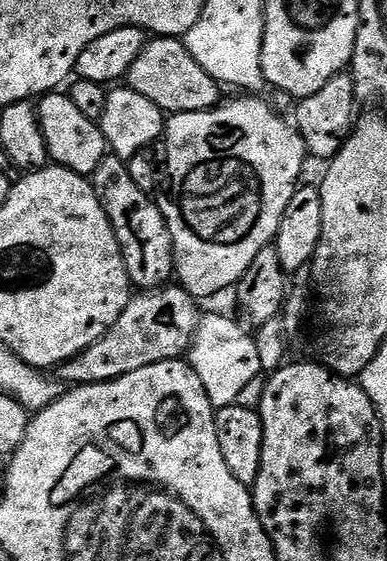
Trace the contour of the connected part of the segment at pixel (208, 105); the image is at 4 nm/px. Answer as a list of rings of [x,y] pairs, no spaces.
[[[154,36],[146,40],[143,51],[139,51],[139,59],[131,63],[127,85],[128,88],[139,91],[139,95],[151,99],[151,103],[155,103],[155,107],[159,107],[166,115],[214,109],[223,97],[219,82],[207,75],[199,63],[195,63],[184,40],[176,37]]]

